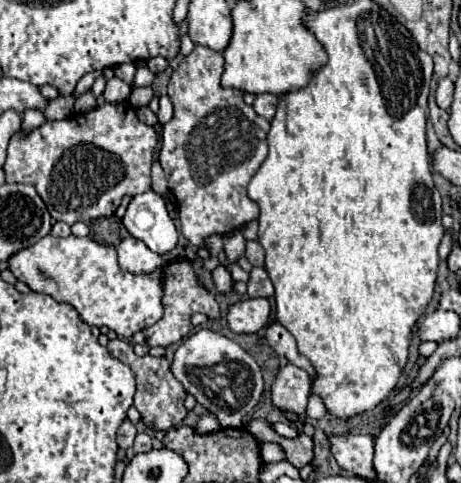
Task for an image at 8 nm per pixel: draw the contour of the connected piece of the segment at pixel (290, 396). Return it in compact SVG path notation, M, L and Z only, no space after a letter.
M293 364L283 366L271 388L273 404L281 410L303 414L311 396L311 382L311 376L303 368L297 368Z

